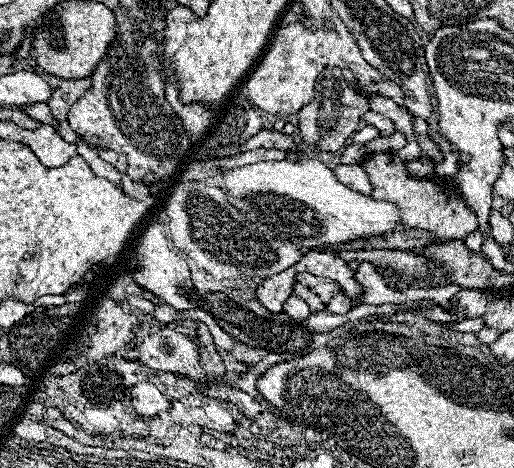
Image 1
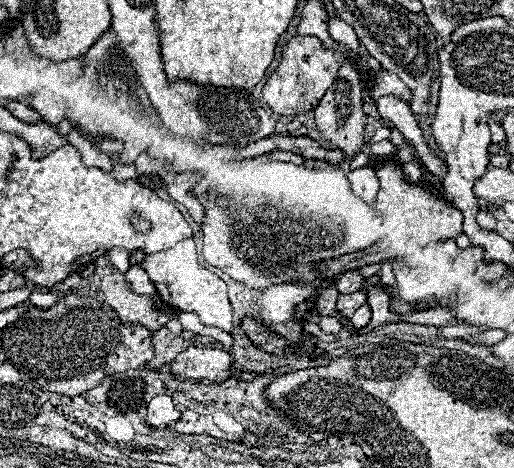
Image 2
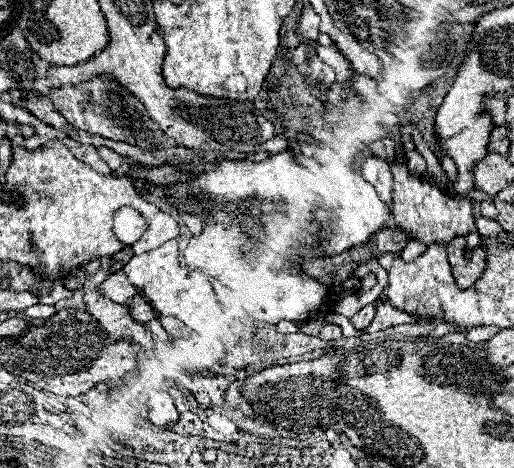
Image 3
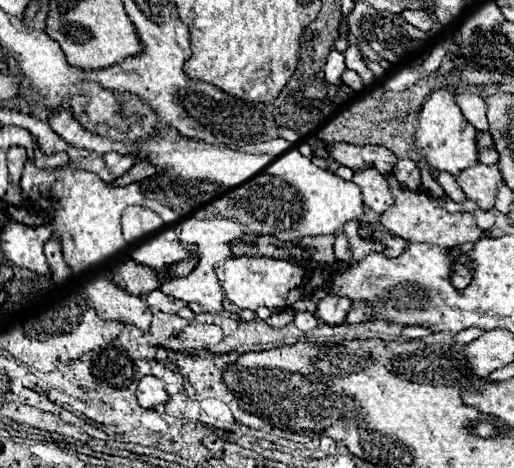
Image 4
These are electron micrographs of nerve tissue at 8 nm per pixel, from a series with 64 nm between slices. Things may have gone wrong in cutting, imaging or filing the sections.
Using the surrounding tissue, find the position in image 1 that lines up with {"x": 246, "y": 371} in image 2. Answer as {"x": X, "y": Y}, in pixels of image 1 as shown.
{"x": 226, "y": 358}

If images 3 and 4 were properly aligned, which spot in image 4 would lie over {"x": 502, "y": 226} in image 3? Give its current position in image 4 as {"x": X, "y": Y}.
{"x": 501, "y": 234}

